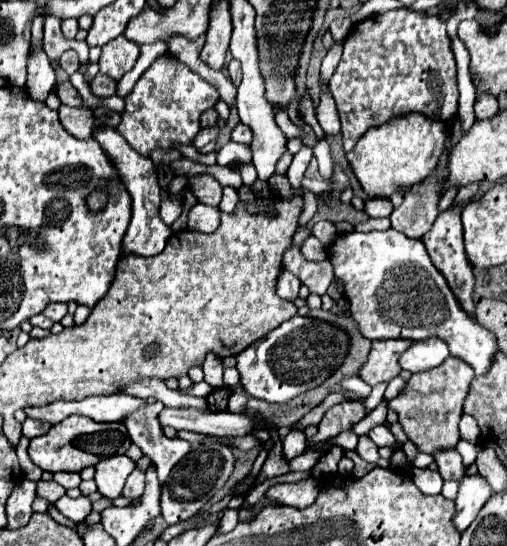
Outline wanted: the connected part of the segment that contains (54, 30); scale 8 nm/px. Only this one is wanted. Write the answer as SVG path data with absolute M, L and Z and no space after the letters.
M46 16L46 22L44 22L44 50L46 50L46 54L52 62L58 60L64 50L72 48L72 44L60 32L60 24L62 24L60 18Z

